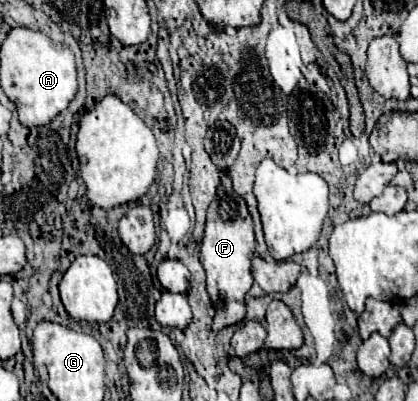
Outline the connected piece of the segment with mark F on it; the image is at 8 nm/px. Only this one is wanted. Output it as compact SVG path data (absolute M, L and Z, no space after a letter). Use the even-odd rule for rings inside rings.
M217 197L209 205L205 235L201 241L201 265L207 273L207 291L215 307L213 329L223 329L227 325L245 319L245 295L253 285L251 259L255 253L255 233L253 219L247 211L243 197Z

